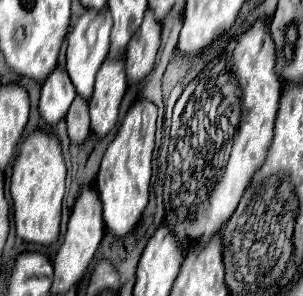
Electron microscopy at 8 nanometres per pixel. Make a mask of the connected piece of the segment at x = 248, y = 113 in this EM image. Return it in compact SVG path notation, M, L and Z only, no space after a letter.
M257 20L247 32L239 36L239 42L233 52L233 70L237 74L237 80L243 92L241 122L233 140L233 150L225 166L223 178L217 182L207 202L199 208L197 220L191 222L189 238L195 240L197 244L207 244L231 218L253 174L263 166L267 158L267 150L273 142L273 126L275 126L275 116L277 116L279 98L281 98L281 80L275 72L275 44L265 22Z

